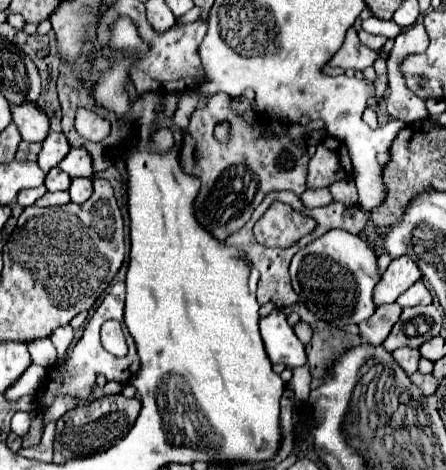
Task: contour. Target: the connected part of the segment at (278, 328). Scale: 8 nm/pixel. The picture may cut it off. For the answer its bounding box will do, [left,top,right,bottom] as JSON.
[260,309,306,367]

